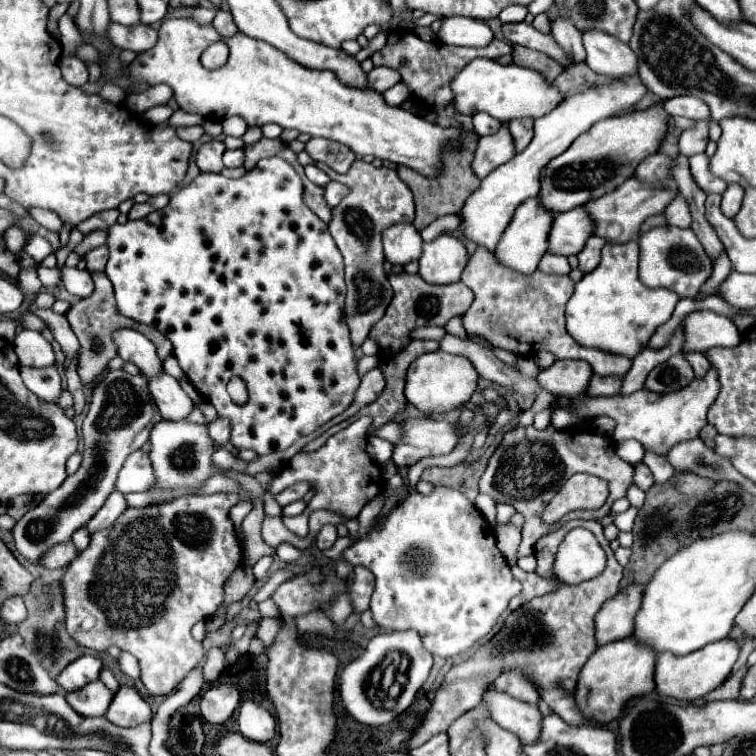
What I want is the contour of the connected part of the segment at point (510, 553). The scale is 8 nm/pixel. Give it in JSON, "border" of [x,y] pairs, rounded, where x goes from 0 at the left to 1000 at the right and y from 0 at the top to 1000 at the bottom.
{"border":[[[657,693],[655,696],[655,714],[657,714],[657,725],[665,730],[673,749],[681,749],[681,743],[684,743],[681,730],[689,717],[689,701],[679,693]]]}

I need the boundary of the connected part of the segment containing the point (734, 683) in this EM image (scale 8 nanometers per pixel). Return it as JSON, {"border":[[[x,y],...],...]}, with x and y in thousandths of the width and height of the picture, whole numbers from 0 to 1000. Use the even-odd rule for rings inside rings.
{"border":[[[970,892],[959,905],[954,905],[951,910],[946,910],[938,921],[935,921],[935,926],[938,929],[943,929],[943,926],[951,926],[951,923],[959,923],[959,926],[975,926],[978,921],[978,907],[980,907],[980,894],[978,892]]]}

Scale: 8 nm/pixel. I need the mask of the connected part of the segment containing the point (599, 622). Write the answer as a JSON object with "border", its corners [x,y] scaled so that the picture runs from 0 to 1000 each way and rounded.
{"border":[[[837,772],[803,794],[787,812],[787,849],[790,854],[824,847],[837,836],[837,817],[848,799],[851,775]]]}

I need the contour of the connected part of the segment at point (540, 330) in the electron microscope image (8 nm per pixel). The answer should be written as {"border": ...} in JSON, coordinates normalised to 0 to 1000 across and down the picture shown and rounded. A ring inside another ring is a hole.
{"border":[[[631,328],[628,336],[620,341],[610,373],[626,384],[628,399],[612,418],[612,434],[623,444],[639,444],[652,458],[673,463],[679,468],[700,468],[724,463],[734,471],[734,476],[761,474],[774,476],[784,484],[787,495],[829,495],[835,487],[835,474],[808,468],[800,463],[787,463],[763,455],[750,434],[747,434],[747,402],[758,389],[761,373],[753,365],[705,360],[705,362],[687,362],[673,357],[652,341],[644,328]]]}

